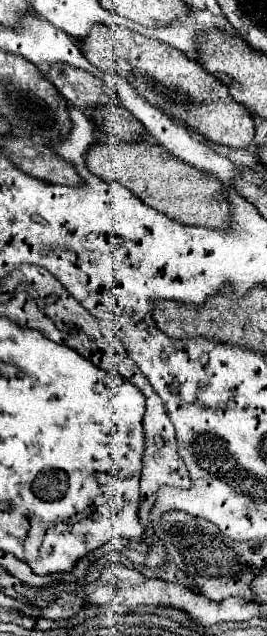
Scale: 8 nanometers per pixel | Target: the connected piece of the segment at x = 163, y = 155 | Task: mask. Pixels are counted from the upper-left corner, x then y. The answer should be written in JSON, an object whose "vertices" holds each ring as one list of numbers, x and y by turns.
{"vertices":[[116,137,108,143,94,143,86,153,86,167,106,179,118,181,126,189,130,189,144,205,166,213,170,219,182,225,202,225,202,227,216,227,226,229,230,223,230,211,224,199,222,183,206,175,192,165,186,165,172,157,160,145,152,145,148,141,118,141]]}

